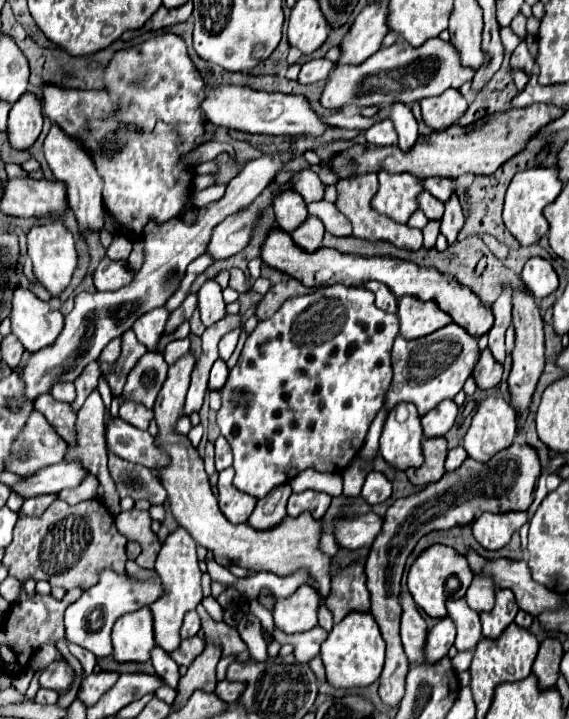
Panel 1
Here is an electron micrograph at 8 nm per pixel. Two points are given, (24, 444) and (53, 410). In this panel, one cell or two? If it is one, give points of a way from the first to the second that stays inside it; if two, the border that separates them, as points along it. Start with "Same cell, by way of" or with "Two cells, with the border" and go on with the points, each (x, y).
Two cells, with the border (33, 409), (43, 414), (49, 425), (68, 443)

